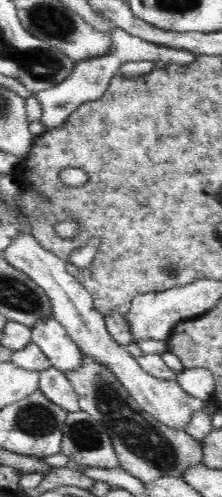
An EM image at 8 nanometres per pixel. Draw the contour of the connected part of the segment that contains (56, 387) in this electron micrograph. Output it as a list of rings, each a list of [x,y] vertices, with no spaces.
[[[47,368],[39,372],[39,389],[42,394],[67,412],[80,410],[79,396],[63,371]]]

